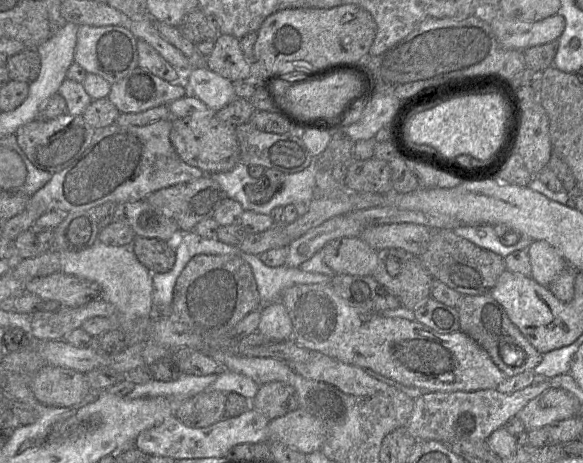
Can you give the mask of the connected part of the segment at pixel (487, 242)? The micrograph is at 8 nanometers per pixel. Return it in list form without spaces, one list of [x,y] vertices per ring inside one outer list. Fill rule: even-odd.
[[[468,225],[453,229],[453,232],[472,242],[473,244],[490,250],[502,258],[517,250],[527,250],[532,239],[527,236],[520,236],[519,241],[511,246],[505,246],[496,236],[493,225]]]

